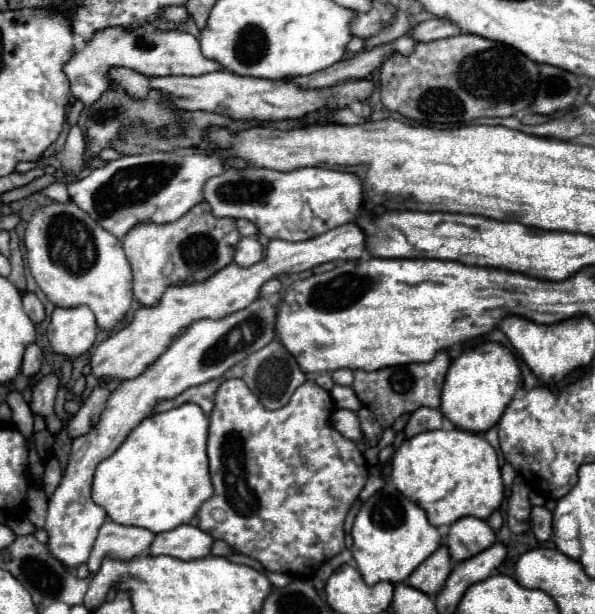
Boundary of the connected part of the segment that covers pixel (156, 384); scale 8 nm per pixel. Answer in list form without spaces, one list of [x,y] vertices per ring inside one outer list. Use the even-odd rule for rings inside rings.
[[[257,298],[247,308],[233,312],[225,318],[197,320],[189,324],[181,332],[181,336],[173,338],[163,356],[159,356],[143,374],[119,382],[119,386],[111,392],[105,410],[101,412],[99,424],[93,426],[89,434],[73,440],[65,476],[59,488],[49,498],[45,530],[49,534],[47,548],[49,554],[53,554],[53,558],[57,558],[61,564],[69,568],[77,568],[79,564],[85,564],[89,558],[97,532],[107,516],[105,510],[91,500],[91,482],[97,464],[109,458],[145,418],[153,416],[155,406],[161,400],[175,398],[191,386],[199,386],[209,380],[221,378],[231,366],[267,346],[275,338],[275,316],[277,306],[267,298]]]

